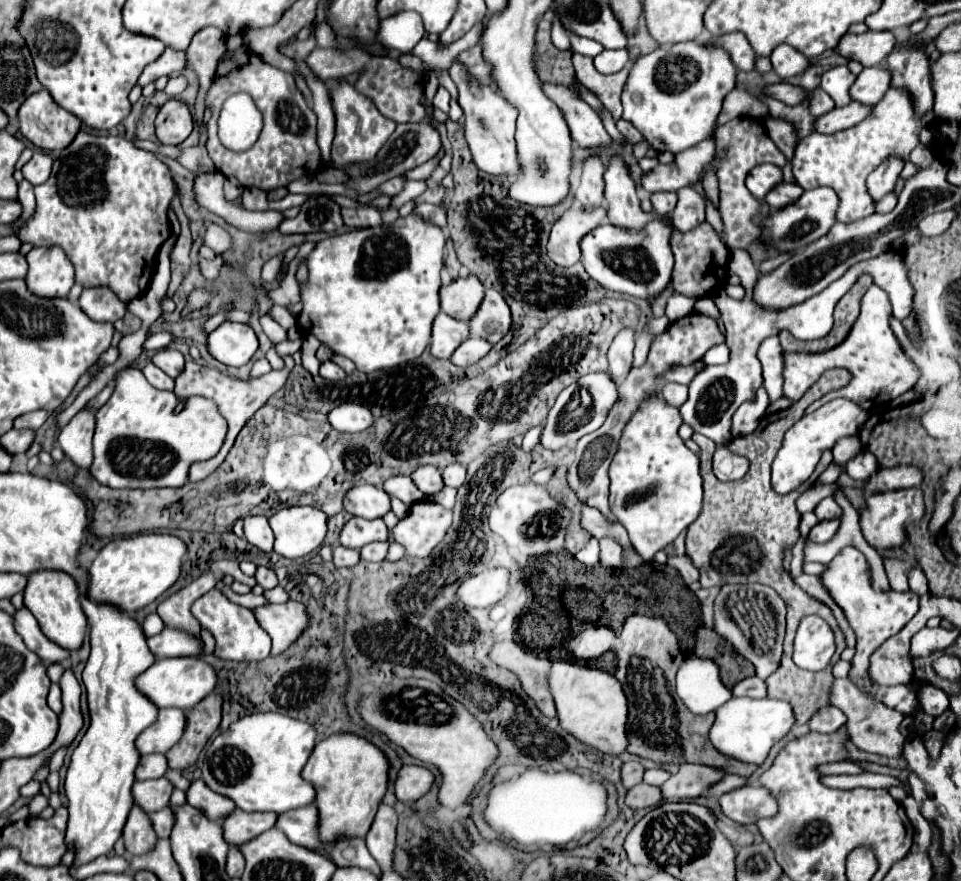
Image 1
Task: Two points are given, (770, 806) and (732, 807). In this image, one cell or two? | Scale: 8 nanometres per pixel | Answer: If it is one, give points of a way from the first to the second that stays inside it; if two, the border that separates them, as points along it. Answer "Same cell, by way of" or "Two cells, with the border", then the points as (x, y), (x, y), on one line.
Same cell, by way of (751, 807)

